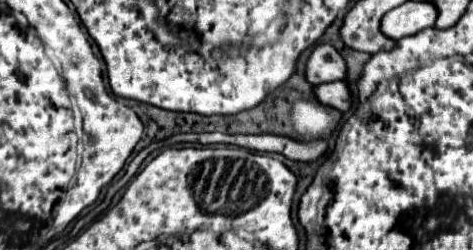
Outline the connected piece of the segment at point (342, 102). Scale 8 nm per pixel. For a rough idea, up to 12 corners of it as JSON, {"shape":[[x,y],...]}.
{"shape":[[345,81],[313,87],[321,105],[337,111],[351,107],[349,87]]}

